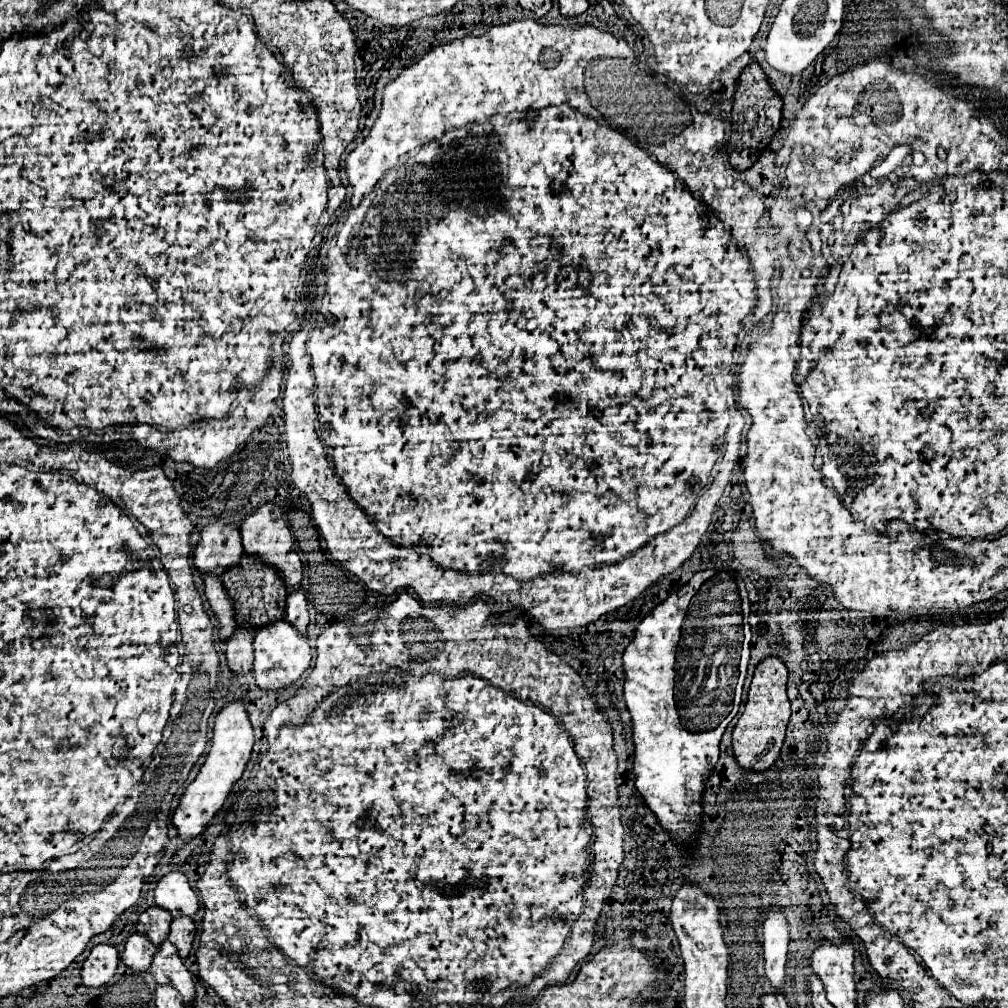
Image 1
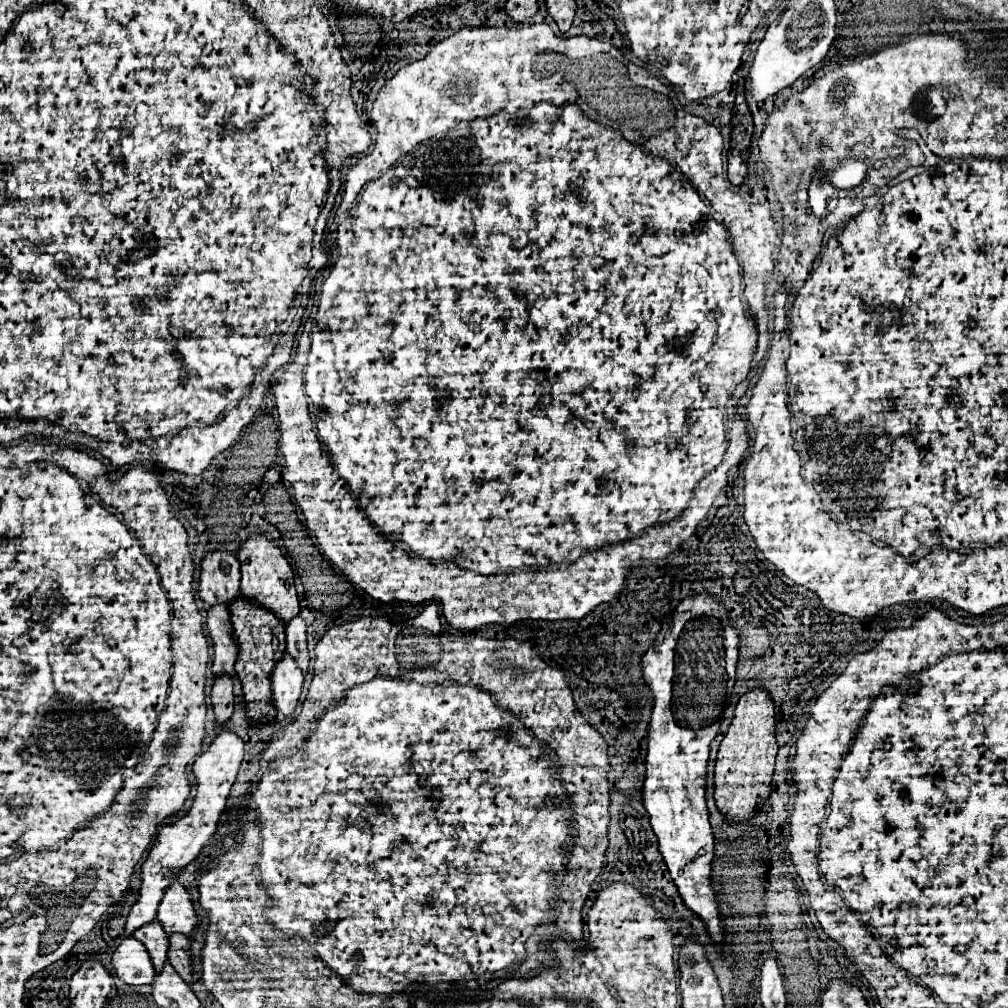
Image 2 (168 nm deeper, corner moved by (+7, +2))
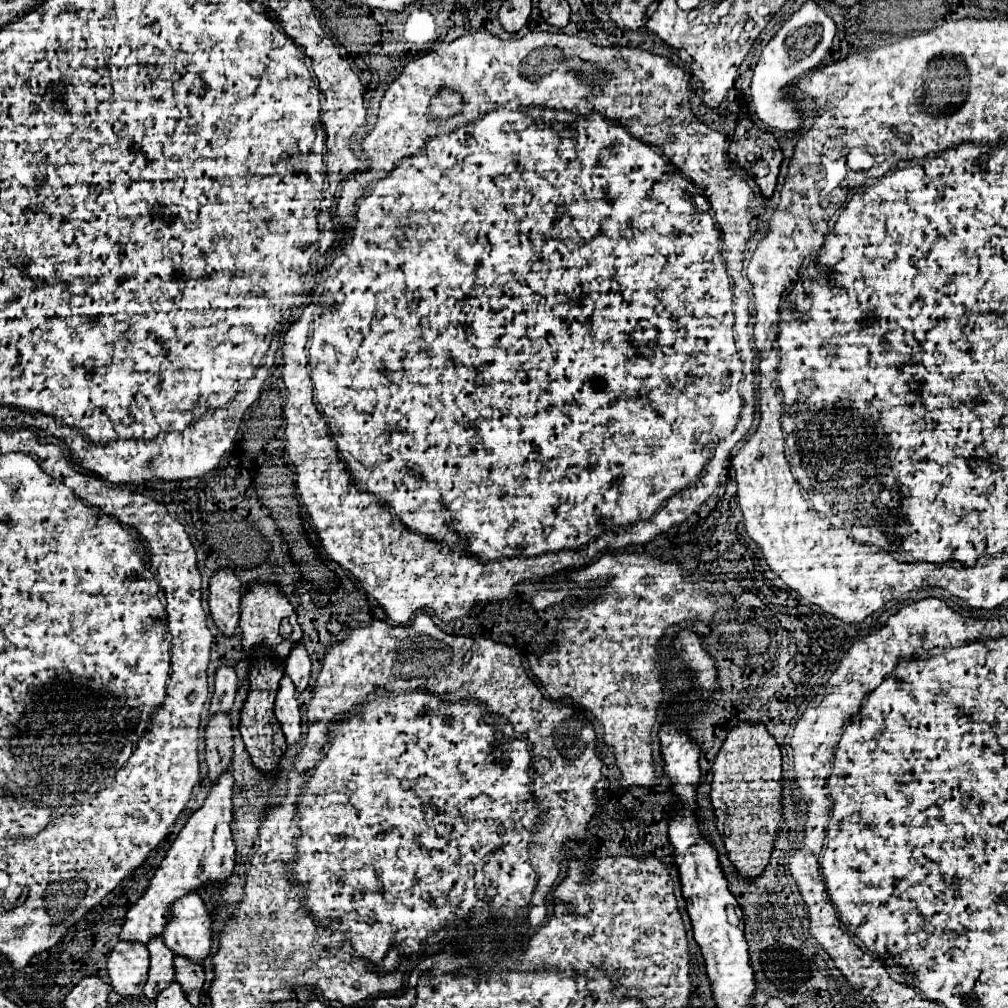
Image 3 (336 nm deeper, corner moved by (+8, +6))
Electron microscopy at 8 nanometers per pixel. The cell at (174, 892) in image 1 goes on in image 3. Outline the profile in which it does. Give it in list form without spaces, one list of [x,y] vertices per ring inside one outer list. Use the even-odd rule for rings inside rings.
[[[189,893],[171,907],[171,921],[161,935],[173,955],[201,963],[211,951],[213,919],[197,893]]]

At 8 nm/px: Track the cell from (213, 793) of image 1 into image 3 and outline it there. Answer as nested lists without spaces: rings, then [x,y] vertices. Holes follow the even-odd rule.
[[[225,771],[225,775],[221,775],[219,781],[211,787],[211,793],[203,803],[203,807],[189,817],[187,825],[173,841],[171,849],[167,851],[163,863],[159,865],[143,897],[133,905],[133,909],[129,909],[125,925],[119,935],[121,941],[147,945],[149,939],[159,937],[163,933],[163,927],[171,917],[169,909],[179,897],[197,891],[207,883],[225,883],[231,877],[235,867],[235,845],[231,837],[231,821],[233,821],[231,795],[233,795],[233,777],[231,771]]]

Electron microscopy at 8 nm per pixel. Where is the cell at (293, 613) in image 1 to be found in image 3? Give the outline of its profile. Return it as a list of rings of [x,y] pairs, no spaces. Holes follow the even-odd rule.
[[[303,643],[295,645],[287,663],[285,663],[285,673],[289,673],[291,681],[295,683],[295,689],[297,693],[305,691],[307,685],[309,685],[309,673],[311,673],[311,661],[309,661],[309,655],[303,647]]]

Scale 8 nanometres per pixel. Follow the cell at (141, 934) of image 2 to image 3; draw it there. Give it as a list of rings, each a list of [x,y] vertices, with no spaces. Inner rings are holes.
[[[153,937],[147,949],[151,953],[151,971],[149,971],[149,979],[145,985],[145,997],[155,1001],[157,995],[175,981],[173,953],[169,953],[169,949],[163,945],[161,937]]]

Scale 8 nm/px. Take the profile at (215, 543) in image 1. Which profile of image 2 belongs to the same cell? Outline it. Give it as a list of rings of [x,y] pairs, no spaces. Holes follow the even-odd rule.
[[[210,551],[202,557],[198,595],[208,605],[230,603],[240,593],[240,563],[228,551]]]

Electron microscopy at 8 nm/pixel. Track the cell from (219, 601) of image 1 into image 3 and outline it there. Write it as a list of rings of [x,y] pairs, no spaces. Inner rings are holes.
[[[221,667],[215,673],[215,693],[209,705],[209,717],[217,713],[231,713],[237,693],[237,675],[233,667]]]

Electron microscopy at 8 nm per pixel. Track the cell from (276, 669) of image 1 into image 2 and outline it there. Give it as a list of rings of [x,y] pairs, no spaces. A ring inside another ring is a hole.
[[[284,651],[284,657],[276,661],[270,673],[272,701],[280,717],[288,717],[294,713],[300,699],[302,683],[304,683],[304,673],[300,671],[294,657],[288,651]]]

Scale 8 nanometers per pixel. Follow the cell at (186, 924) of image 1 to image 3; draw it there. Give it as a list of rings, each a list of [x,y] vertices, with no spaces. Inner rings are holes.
[[[175,957],[175,981],[181,985],[189,1003],[199,1007],[199,993],[205,983],[203,967],[193,965],[193,961],[185,961],[183,957]]]

